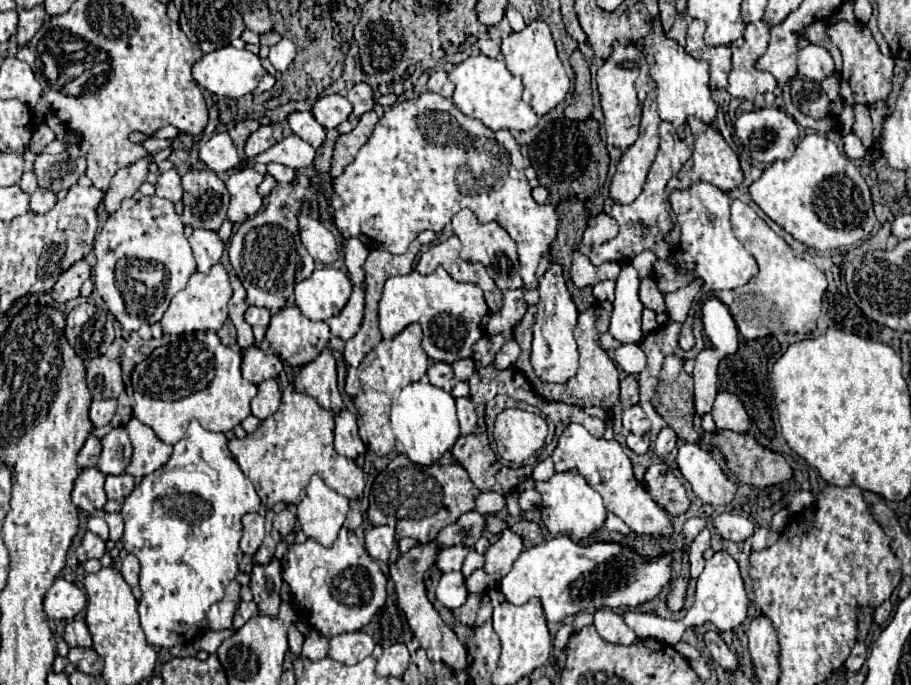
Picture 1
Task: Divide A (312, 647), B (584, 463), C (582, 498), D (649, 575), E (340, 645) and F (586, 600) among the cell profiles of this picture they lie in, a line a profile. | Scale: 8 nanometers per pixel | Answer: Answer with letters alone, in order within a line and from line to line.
A
B
C
D F
E

